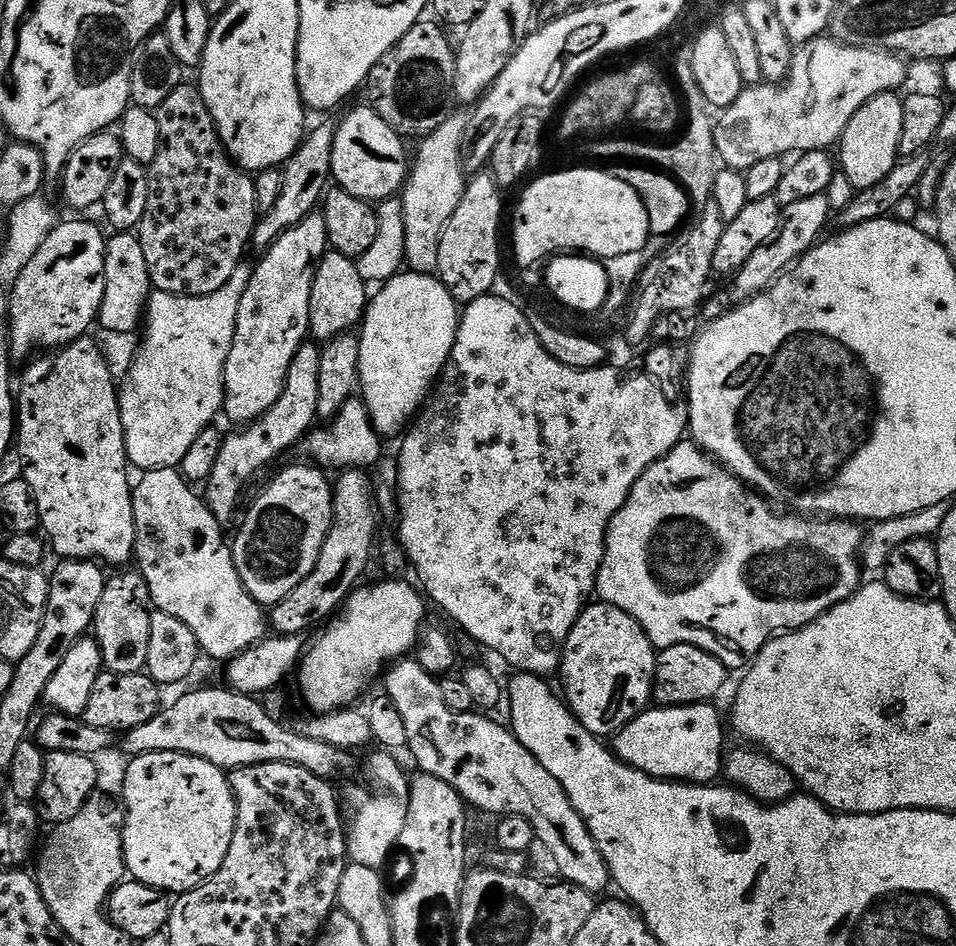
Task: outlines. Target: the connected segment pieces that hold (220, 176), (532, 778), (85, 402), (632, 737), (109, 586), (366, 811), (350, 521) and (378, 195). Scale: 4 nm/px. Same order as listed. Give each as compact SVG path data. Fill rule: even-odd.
M180 83L178 90L154 110L160 141L154 162L147 165L150 194L138 235L155 291L175 296L209 296L230 282L235 268L245 259L244 247L249 247L258 219L256 191L253 177L234 163L220 141L199 87L188 83Z
M401 658L387 669L386 675L383 677L383 691L394 702L394 706L398 706L398 714L402 714L402 722L406 725L406 738L408 739L407 751L412 752L412 756L416 759L416 768L426 774L434 774L434 778L442 778L442 782L446 782L446 786L454 786L454 790L464 800L465 805L469 809L477 808L480 812L489 812L492 818L499 818L505 814L513 816L521 816L526 818L532 824L533 830L536 832L536 840L538 844L548 851L548 856L552 859L552 864L561 872L563 879L569 884L578 886L582 890L593 894L600 894L604 887L609 887L610 877L608 867L606 866L602 854L598 850L598 846L594 842L594 838L590 834L588 827L584 825L583 818L578 814L578 810L574 810L574 806L570 802L568 795L562 790L562 786L558 782L558 778L554 778L554 774L550 774L550 770L546 770L546 766L542 766L542 762L538 762L538 758L534 758L534 754L530 754L530 750L526 750L526 746L522 746L522 742L518 742L518 738L507 727L504 728L500 724L495 724L492 718L481 714L479 711L471 712L455 712L446 706L446 702L442 702L442 690L440 689L440 680L437 677L426 674L426 670L422 670L422 666L418 666L415 658Z
M78 339L72 344L67 344L65 348L55 349L51 354L44 354L36 358L41 358L41 360L33 359L27 365L29 368L24 372L24 385L21 388L19 385L18 388L18 448L20 444L20 464L24 467L22 479L28 483L30 490L34 490L34 498L38 502L40 528L46 537L47 543L50 545L51 551L53 548L57 552L57 557L66 560L97 560L105 565L120 564L116 566L124 566L127 565L124 564L127 560L129 563L133 559L136 550L136 527L134 526L134 514L132 513L133 485L130 480L128 484L130 465L126 454L122 418L120 417L118 380L112 377L112 372L108 369L108 360L104 357L103 350L94 341L88 339Z
M709 702L687 704L681 708L645 708L623 730L616 733L616 759L656 780L705 786L719 781L725 767L726 749L724 750L724 724L720 721L720 712L716 706Z
M120 570L117 576L109 575L104 581L104 589L102 590L102 598L98 602L98 610L96 617L90 629L91 635L96 641L98 650L102 654L102 662L104 663L103 671L113 672L114 674L138 674L146 669L146 654L150 647L150 609L152 608L152 600L148 597L148 587L146 586L146 578L139 570L131 570L132 572L124 572L128 570Z
M376 750L376 753L368 760L368 772L372 775L372 793L364 796L356 804L356 813L346 824L346 835L348 837L348 855L351 863L370 866L371 868L383 869L388 855L400 842L402 826L406 826L406 814L408 813L408 786L410 783L409 773L404 773L404 768L395 760L393 753L388 750Z
M344 470L334 480L332 489L332 525L326 534L326 542L322 542L322 550L318 554L316 568L286 598L270 608L270 628L281 636L298 636L307 633L311 624L323 625L332 619L341 608L349 594L361 583L360 575L368 568L368 559L372 556L372 542L376 536L376 508L372 505L372 492L368 489L368 480L363 471Z
M370 106L356 108L344 116L344 121L336 124L334 134L334 152L332 154L332 180L342 190L354 194L354 198L362 198L369 202L381 202L395 197L403 189L410 171L410 152L404 149L405 141L378 118L378 114Z

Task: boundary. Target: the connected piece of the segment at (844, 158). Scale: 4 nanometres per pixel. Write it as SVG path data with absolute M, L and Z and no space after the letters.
M883 92L870 98L866 106L862 106L862 110L858 110L854 118L850 118L838 141L838 168L842 175L850 178L853 189L869 188L882 182L882 178L886 178L886 174L890 174L890 170L894 170L901 159L903 105L903 99L896 92Z

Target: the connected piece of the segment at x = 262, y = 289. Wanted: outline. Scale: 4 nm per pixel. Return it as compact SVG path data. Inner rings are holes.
M313 214L283 232L261 255L260 265L255 265L238 306L234 342L224 367L222 412L236 426L247 426L265 416L284 393L290 362L309 335L310 290L316 266L328 247L323 215Z

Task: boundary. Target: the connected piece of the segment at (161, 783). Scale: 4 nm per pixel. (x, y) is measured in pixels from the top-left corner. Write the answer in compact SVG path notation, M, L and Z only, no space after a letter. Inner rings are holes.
M155 752L154 754L142 754L133 756L127 761L128 769L124 772L124 866L127 875L137 880L139 884L145 884L151 888L158 888L165 894L179 894L188 892L200 884L206 883L222 866L226 858L226 850L230 850L230 838L234 838L234 826L236 825L236 799L232 793L232 787L228 781L228 772L223 768L214 766L197 756L182 754L181 752Z

